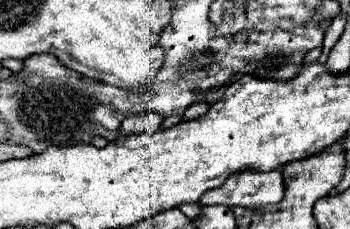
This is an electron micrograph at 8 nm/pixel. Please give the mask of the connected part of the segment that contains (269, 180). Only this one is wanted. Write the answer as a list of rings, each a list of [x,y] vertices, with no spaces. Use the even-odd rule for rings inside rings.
[[[236,172],[226,180],[224,186],[208,190],[200,202],[206,206],[224,204],[224,206],[244,206],[244,208],[262,208],[276,204],[284,198],[284,178],[282,172]]]

